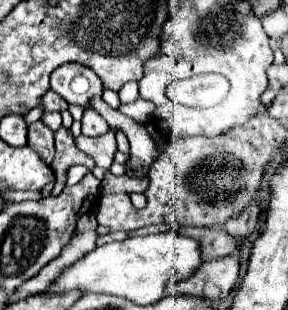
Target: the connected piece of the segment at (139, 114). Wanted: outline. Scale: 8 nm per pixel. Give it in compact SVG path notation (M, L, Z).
M120 105L118 109L120 109L120 113L124 113L126 117L130 117L138 123L146 123L148 117L152 115L152 105Z

